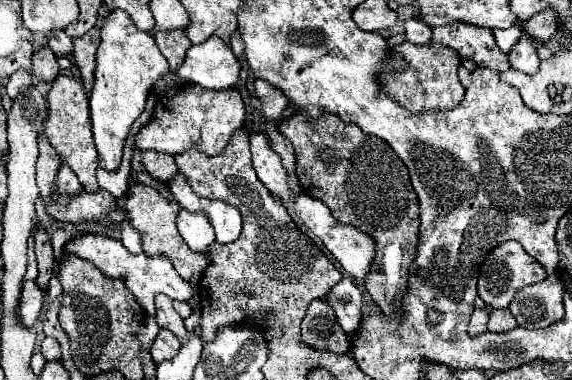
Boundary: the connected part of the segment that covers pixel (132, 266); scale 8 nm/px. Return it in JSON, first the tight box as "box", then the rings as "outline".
{"box":[64,234,196,316],"outline":[[[82,234],[74,240],[70,240],[66,246],[64,246],[64,256],[68,254],[74,254],[74,256],[80,256],[84,260],[90,260],[96,264],[96,268],[104,274],[104,276],[110,276],[110,278],[124,278],[126,286],[130,288],[130,292],[134,294],[136,300],[142,308],[144,308],[147,315],[155,316],[155,303],[154,299],[156,294],[166,294],[168,298],[172,300],[190,300],[194,294],[196,294],[196,288],[182,280],[182,276],[174,270],[172,262],[166,258],[166,256],[146,256],[146,254],[130,254],[124,244],[116,238],[110,238],[106,234]]]}

